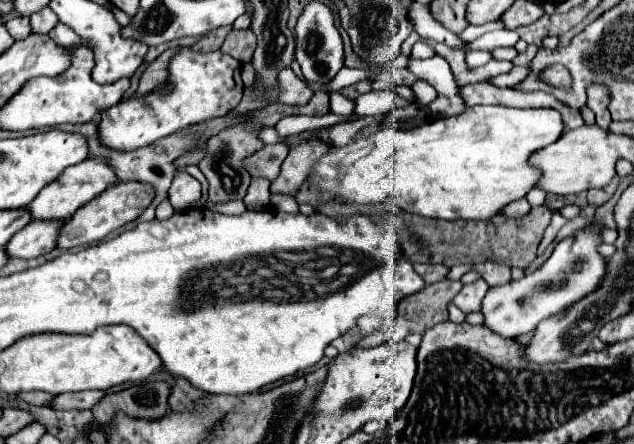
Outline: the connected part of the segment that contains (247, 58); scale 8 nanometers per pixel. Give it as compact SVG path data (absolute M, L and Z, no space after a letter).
M232 30L220 48L224 54L230 54L242 62L242 80L246 88L254 86L254 68L252 68L254 48L256 48L256 36L252 30Z

